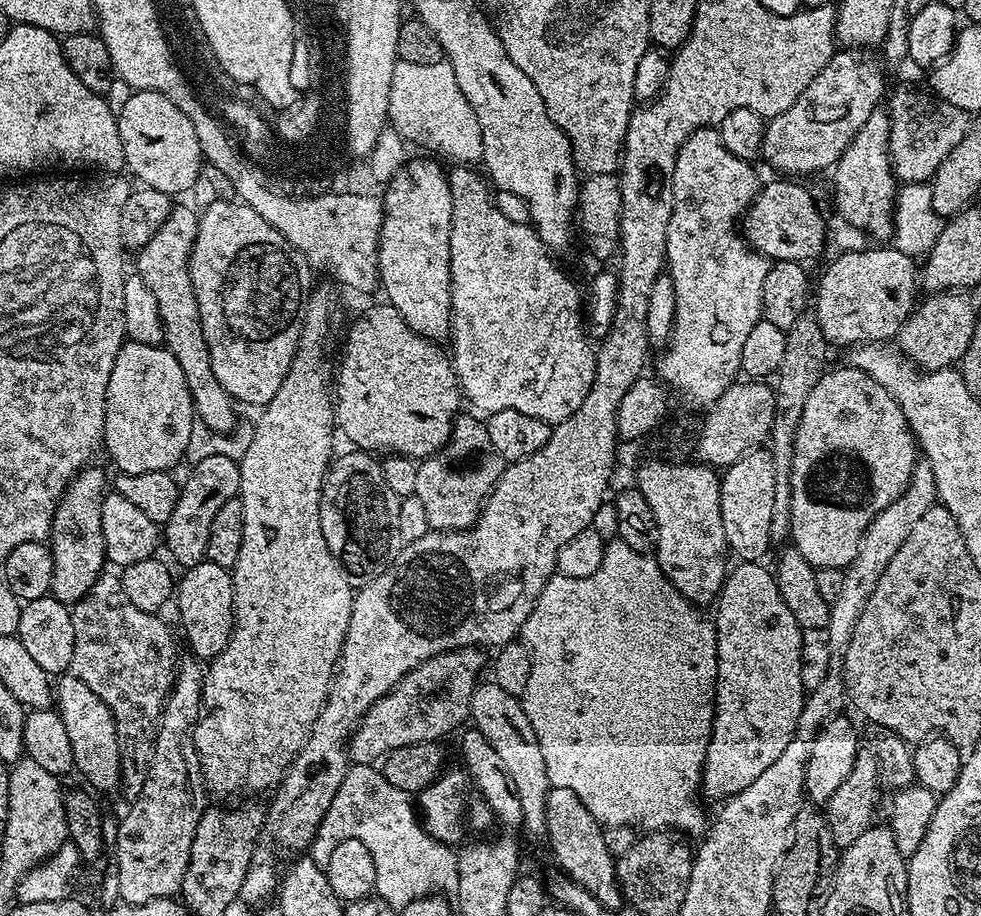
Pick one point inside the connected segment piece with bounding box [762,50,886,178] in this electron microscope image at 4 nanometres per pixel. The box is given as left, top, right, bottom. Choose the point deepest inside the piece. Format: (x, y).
(810, 137)

